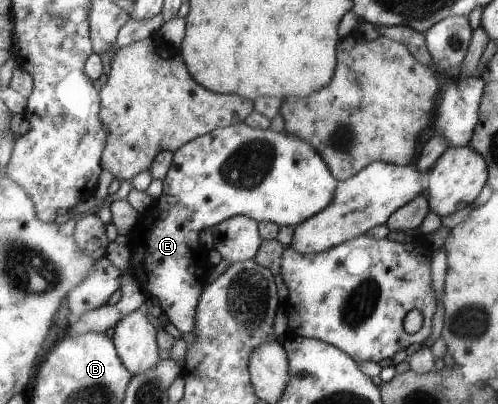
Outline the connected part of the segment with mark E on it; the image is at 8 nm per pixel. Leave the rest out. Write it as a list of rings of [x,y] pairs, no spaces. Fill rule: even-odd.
[[[244,122],[225,128],[212,130],[188,141],[173,153],[173,162],[165,174],[163,191],[146,215],[140,217],[137,229],[128,236],[132,239],[130,260],[133,276],[142,284],[147,297],[155,298],[161,306],[162,314],[182,334],[196,329],[197,306],[204,292],[208,264],[197,260],[199,234],[201,230],[220,224],[235,215],[245,215],[255,222],[272,222],[282,226],[297,226],[304,220],[320,213],[331,205],[340,182],[329,170],[328,163],[309,142],[289,136],[287,132],[271,129],[254,129]]]

